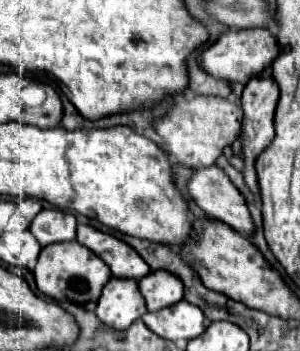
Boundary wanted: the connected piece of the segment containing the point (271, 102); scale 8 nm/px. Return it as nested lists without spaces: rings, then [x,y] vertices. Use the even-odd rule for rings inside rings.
[[[251,79],[245,89],[243,89],[243,97],[241,97],[241,107],[243,107],[243,131],[241,131],[241,155],[243,155],[243,177],[245,183],[249,187],[249,191],[259,197],[259,181],[257,181],[257,171],[255,171],[255,161],[257,157],[263,153],[263,149],[267,149],[275,137],[273,131],[273,115],[275,115],[275,107],[279,101],[279,85],[271,79]],[[251,129],[251,131],[249,131]]]

